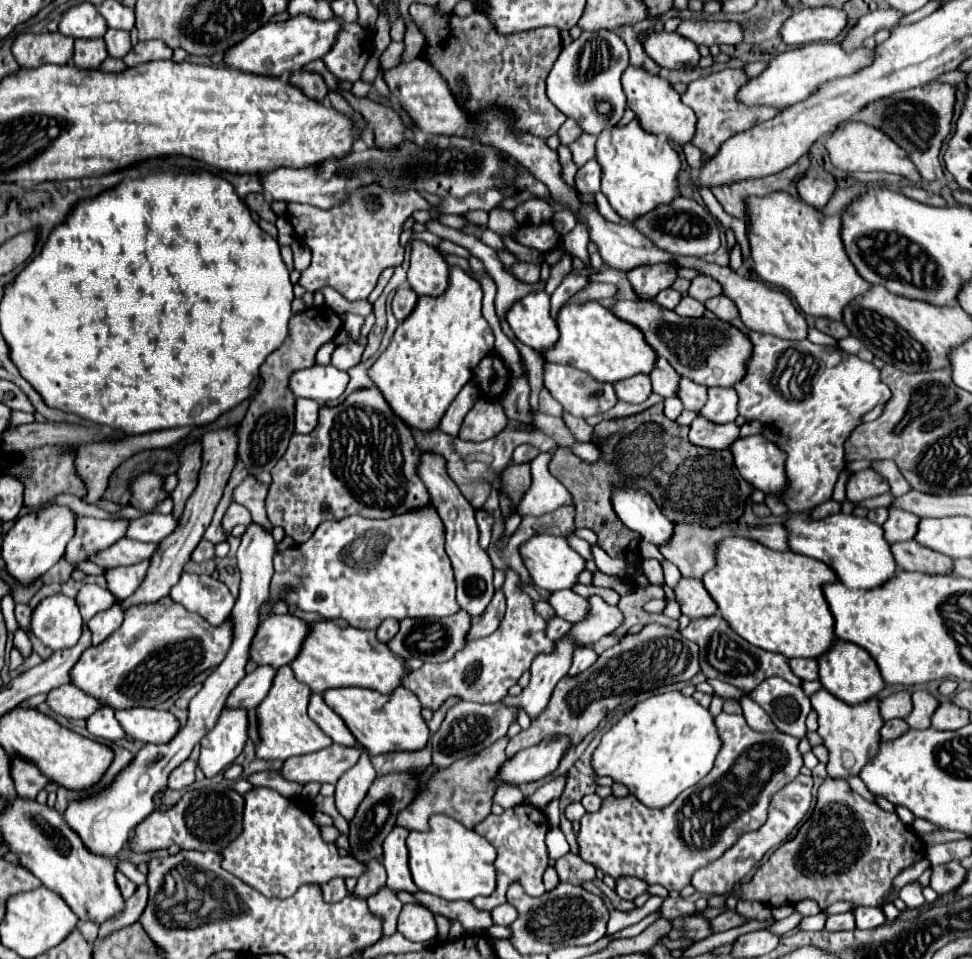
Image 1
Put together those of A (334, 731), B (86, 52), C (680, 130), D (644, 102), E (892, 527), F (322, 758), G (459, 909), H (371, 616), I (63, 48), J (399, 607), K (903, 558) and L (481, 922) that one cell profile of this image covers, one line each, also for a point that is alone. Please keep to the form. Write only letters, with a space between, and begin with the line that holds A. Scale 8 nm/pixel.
A
B
C D
E
F
G L
H J
I
K

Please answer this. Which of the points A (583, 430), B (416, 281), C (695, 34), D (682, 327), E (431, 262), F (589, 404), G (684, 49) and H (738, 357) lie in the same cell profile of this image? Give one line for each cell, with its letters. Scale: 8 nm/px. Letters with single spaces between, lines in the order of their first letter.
A
B E
C
D H
F
G

